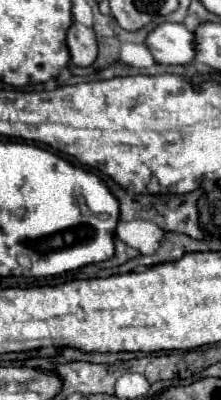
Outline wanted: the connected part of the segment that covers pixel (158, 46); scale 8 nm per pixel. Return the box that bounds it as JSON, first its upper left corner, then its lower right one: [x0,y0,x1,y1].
[145,23,195,65]

